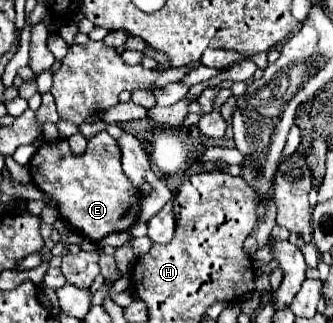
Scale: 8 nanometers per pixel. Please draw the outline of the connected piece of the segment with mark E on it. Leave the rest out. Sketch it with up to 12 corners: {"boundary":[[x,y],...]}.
{"boundary":[[45,141],[33,183],[97,243],[139,219],[117,141]]}

